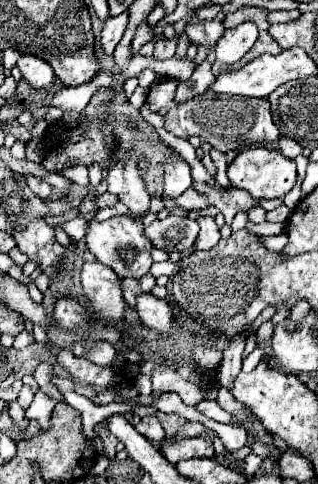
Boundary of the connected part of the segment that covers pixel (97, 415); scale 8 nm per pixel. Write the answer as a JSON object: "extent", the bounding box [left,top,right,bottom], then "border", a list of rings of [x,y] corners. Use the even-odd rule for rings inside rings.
{"extent":[64,393,138,455],"border":[[[64,393],[64,401],[72,407],[76,407],[78,411],[82,411],[82,429],[84,429],[84,435],[88,437],[88,441],[94,445],[96,453],[102,455],[103,443],[98,437],[98,433],[94,431],[96,423],[100,423],[102,419],[106,419],[108,415],[114,415],[114,413],[125,414],[133,411],[138,405],[132,405],[130,403],[118,403],[112,402],[112,405],[94,405],[90,399],[86,399],[84,395],[78,395],[78,393]]]}

